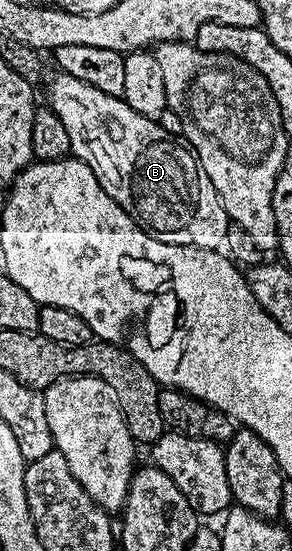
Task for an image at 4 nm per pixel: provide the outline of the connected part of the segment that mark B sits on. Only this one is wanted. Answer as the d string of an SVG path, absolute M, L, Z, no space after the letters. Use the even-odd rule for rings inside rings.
M56 76L49 105L69 132L71 155L93 169L101 189L157 241L222 248L229 228L227 210L190 146L166 132L160 120L137 113L122 97L101 93L77 77Z

